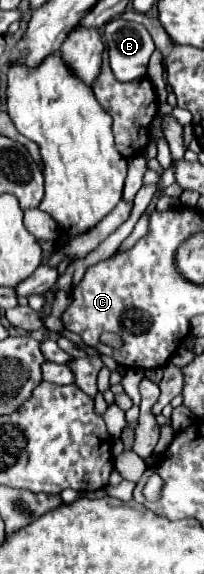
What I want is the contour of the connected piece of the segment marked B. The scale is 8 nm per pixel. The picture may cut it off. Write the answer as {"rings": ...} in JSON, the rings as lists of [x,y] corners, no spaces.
{"rings":[[[115,18],[103,28],[109,46],[109,66],[117,80],[129,82],[147,74],[147,62],[155,44],[143,24]]]}

